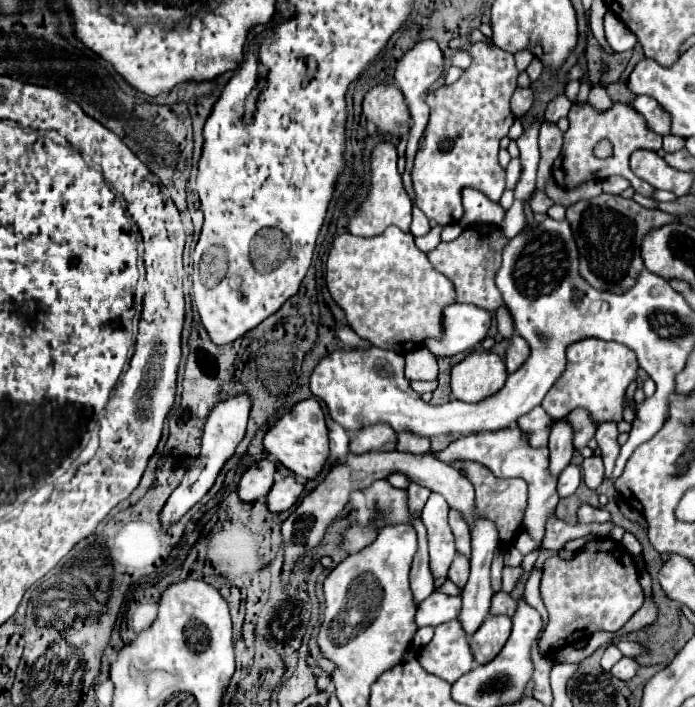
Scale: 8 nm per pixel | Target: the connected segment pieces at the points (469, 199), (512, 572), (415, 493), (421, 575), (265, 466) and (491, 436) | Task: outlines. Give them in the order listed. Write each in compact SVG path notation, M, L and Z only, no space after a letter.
M466 188L462 192L462 206L464 206L464 216L460 224L470 226L470 224L500 224L506 216L506 210L500 206L500 202L492 202L486 198L480 190Z
M504 566L502 572L502 589L507 593L511 593L523 574L524 571L520 567Z
M412 482L412 484L408 486L408 506L410 506L410 510L420 512L420 510L424 508L428 496L430 496L430 490L428 490L428 488Z
M416 520L414 528L418 532L418 552L414 556L410 570L410 588L416 606L420 606L434 592L434 578L428 568L428 544L426 544L426 528L422 520Z
M258 460L254 462L242 476L238 484L238 494L244 502L254 502L268 496L268 490L274 484L276 464L270 460Z
M506 428L500 432L488 432L488 434L470 434L464 438L454 440L448 448L444 448L442 452L438 452L436 458L440 458L442 462L448 462L452 466L456 466L456 462L462 460L470 460L470 462L478 462L482 466L486 466L488 470L492 470L498 478L524 478L528 485L528 503L524 515L524 524L526 532L536 544L542 544L544 538L544 524L548 514L554 512L556 504L558 504L558 492L556 492L556 478L552 478L548 474L548 448L530 448L528 442L520 440L520 428Z

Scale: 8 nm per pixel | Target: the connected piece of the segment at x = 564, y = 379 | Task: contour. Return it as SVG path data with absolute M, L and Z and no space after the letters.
M584 338L566 348L566 358L566 370L542 400L542 408L546 410L546 414L550 418L564 418L570 410L584 408L590 412L590 418L596 424L620 422L624 412L626 388L638 378L640 364L636 362L636 354L632 354L628 346L620 346L618 342Z

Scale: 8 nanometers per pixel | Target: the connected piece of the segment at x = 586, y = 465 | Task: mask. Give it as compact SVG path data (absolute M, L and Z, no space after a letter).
M590 456L582 462L582 472L584 472L584 482L588 488L596 490L602 480L604 480L604 464L600 456Z

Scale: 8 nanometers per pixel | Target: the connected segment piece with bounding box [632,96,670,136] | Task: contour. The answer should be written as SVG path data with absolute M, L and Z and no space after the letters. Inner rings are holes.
M636 96L632 106L646 118L650 130L654 130L656 134L662 134L662 136L670 134L668 114L664 114L664 110L660 110L660 106L656 106L656 102L652 102L650 96Z

